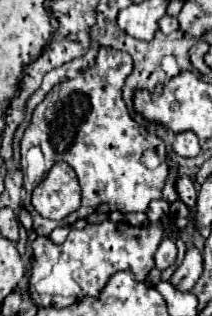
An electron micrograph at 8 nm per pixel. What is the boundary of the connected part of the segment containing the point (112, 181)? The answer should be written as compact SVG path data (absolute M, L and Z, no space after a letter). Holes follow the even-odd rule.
M102 47L94 67L82 71L74 79L68 79L66 83L56 85L46 95L46 99L34 109L32 123L30 123L30 127L26 129L26 133L22 137L22 171L24 171L24 191L26 191L24 207L32 213L34 231L38 235L48 237L56 227L74 225L78 219L86 219L88 215L92 215L96 211L102 211L102 213L112 213L112 211L138 213L138 211L146 211L150 201L160 199L162 187L164 187L166 177L168 177L168 165L164 161L160 161L160 165L156 169L148 169L142 163L142 153L146 149L154 149L156 153L164 153L164 141L158 135L148 133L128 113L126 103L122 99L122 87L124 87L126 77L130 73L132 73L132 57L128 53ZM58 161L66 161L76 171L78 181L82 185L82 207L76 213L62 219L62 221L48 221L48 219L44 219L42 215L36 213L36 209L30 203L30 195L36 189L36 185L40 185L46 179L48 171Z

